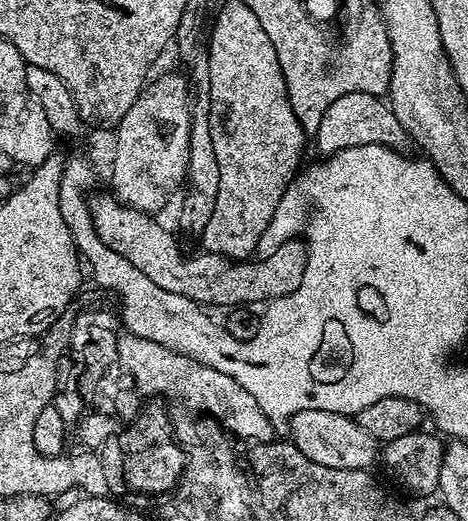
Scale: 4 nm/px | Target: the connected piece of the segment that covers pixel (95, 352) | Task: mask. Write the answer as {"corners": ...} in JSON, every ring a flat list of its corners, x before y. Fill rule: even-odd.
{"corners":[[86,311,74,321,71,329,69,350,82,359,86,367,80,375,78,395,91,412,99,418,116,414,120,422,129,422,139,410,137,394,133,392,135,385,131,376,123,370,119,362,118,339,120,336,120,321,108,311]]}

